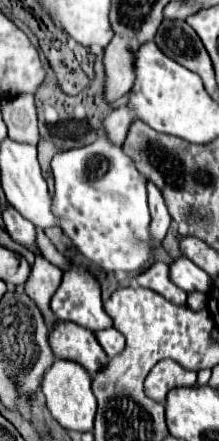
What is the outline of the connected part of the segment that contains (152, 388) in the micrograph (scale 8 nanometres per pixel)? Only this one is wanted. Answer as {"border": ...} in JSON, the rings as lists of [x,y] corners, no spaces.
{"border":[[[161,361],[145,379],[145,395],[153,401],[165,403],[165,397],[171,389],[192,387],[197,382],[197,372],[187,371],[175,361]]]}

